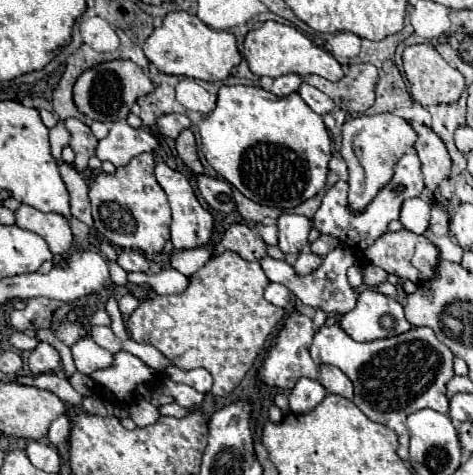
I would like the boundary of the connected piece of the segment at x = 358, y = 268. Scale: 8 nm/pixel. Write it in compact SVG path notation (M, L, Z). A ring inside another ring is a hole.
M353 265L353 267L349 267L347 277L349 277L351 287L361 287L361 285L363 285L363 265Z

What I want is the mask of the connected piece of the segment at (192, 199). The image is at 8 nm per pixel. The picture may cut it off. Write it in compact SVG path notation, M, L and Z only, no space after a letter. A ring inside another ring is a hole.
M157 163L155 167L155 177L157 183L161 185L161 189L165 191L171 211L173 211L173 223L171 223L171 243L175 245L175 249L195 249L195 247L203 247L211 241L213 229L215 229L215 219L213 215L197 201L187 177L171 167L167 167L165 163Z

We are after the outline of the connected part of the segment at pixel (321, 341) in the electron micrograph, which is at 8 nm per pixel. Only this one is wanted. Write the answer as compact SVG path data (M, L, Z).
M339 325L333 327L321 327L315 333L315 339L311 343L311 359L317 365L335 365L339 367L355 385L355 399L353 403L375 423L383 423L389 429L393 429L399 437L399 449L397 455L401 459L409 457L409 433L405 427L407 415L419 411L419 409L437 409L439 413L449 411L449 403L445 397L445 383L455 375L453 373L453 353L435 337L435 333L429 327L413 327L411 331L403 335L395 335L389 339L379 339L379 341L369 341L369 343L357 343L353 341Z

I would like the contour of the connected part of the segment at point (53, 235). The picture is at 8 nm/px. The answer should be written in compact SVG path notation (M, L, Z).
M21 205L15 211L15 225L41 235L53 255L65 255L73 245L73 233L69 221L57 213L43 213L31 205Z

